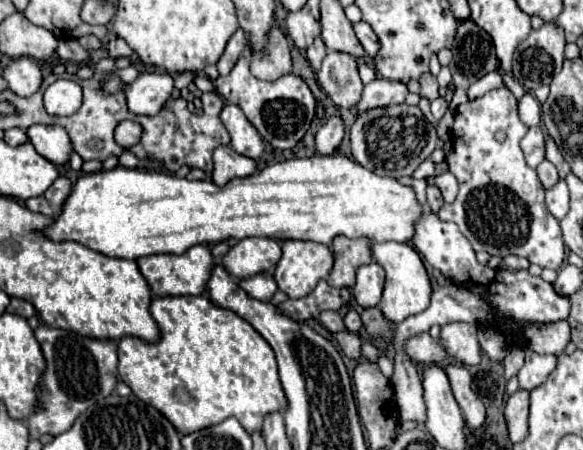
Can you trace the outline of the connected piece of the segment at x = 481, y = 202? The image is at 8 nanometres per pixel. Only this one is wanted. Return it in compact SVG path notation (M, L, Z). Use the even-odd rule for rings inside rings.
M506 87L458 105L452 127L454 153L446 161L460 183L460 193L454 203L442 205L438 217L456 223L474 251L488 251L498 257L520 255L530 263L556 271L564 261L564 241L560 223L546 209L542 183L524 161L520 139L526 131L528 127L518 117L516 97ZM500 129L506 131L502 143L494 139Z

